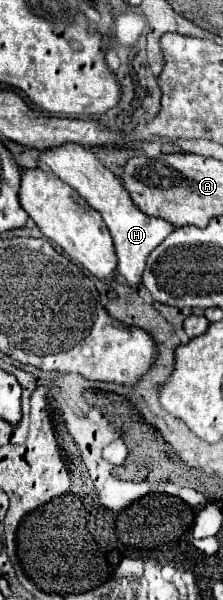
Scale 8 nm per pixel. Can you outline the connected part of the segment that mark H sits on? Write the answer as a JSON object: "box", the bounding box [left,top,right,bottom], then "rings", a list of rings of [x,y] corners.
{"box":[39,143,175,285],"rings":[[[67,143],[61,147],[53,147],[45,151],[39,159],[41,165],[49,167],[59,179],[63,179],[67,185],[71,185],[95,211],[101,213],[105,225],[111,231],[113,243],[115,243],[115,253],[117,253],[117,273],[127,279],[129,285],[139,285],[141,283],[141,273],[145,269],[145,261],[149,253],[173,233],[175,225],[169,225],[169,221],[161,221],[159,217],[149,217],[129,201],[129,193],[125,193],[125,187],[121,181],[105,169],[93,153],[85,151],[81,145]]]}

